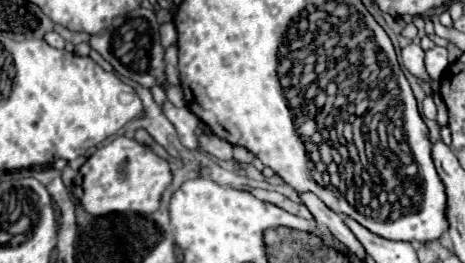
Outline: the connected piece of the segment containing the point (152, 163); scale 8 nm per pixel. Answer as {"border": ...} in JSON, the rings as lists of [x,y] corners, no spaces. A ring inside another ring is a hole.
{"border":[[[118,136],[110,144],[98,148],[86,164],[82,174],[82,198],[80,204],[88,214],[104,216],[110,212],[138,212],[150,214],[158,208],[160,196],[172,180],[168,162],[156,156],[148,146],[138,144],[134,138]]]}

